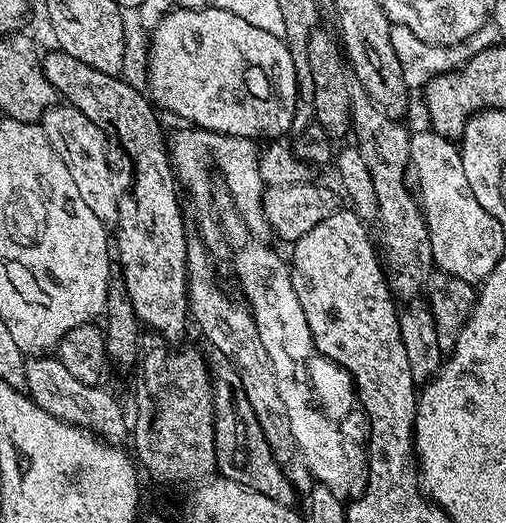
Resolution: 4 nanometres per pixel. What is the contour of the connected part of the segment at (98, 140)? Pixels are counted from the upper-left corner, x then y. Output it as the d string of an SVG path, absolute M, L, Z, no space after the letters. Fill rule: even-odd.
M58 105L49 108L39 120L39 126L44 131L47 141L56 147L61 160L71 173L71 181L79 188L79 197L106 225L113 225L122 218L121 199L117 196L117 183L113 180L113 167L109 164L109 143L105 131L91 121L78 107Z

